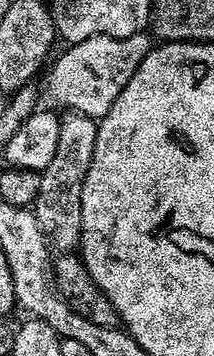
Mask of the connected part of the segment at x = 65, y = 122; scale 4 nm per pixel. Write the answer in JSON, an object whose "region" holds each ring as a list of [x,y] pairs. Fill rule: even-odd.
{"region":[[[67,112],[59,119],[60,136],[53,160],[41,171],[41,188],[33,203],[33,213],[48,247],[55,252],[71,252],[79,245],[81,224],[81,188],[89,160],[93,160],[93,144],[97,140],[96,119]]]}

